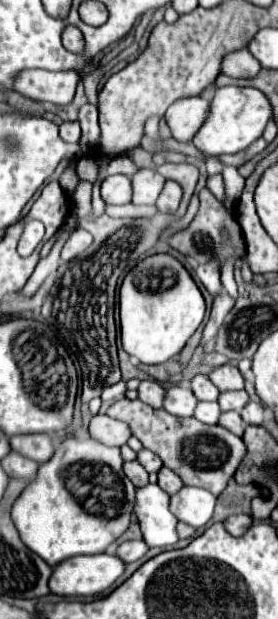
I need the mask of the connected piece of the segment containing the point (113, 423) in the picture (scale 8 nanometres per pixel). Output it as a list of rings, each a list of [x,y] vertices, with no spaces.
[[[101,414],[93,416],[89,424],[89,434],[95,440],[101,440],[103,444],[109,444],[109,446],[123,446],[131,438],[129,424],[109,418],[109,416],[101,416]]]

